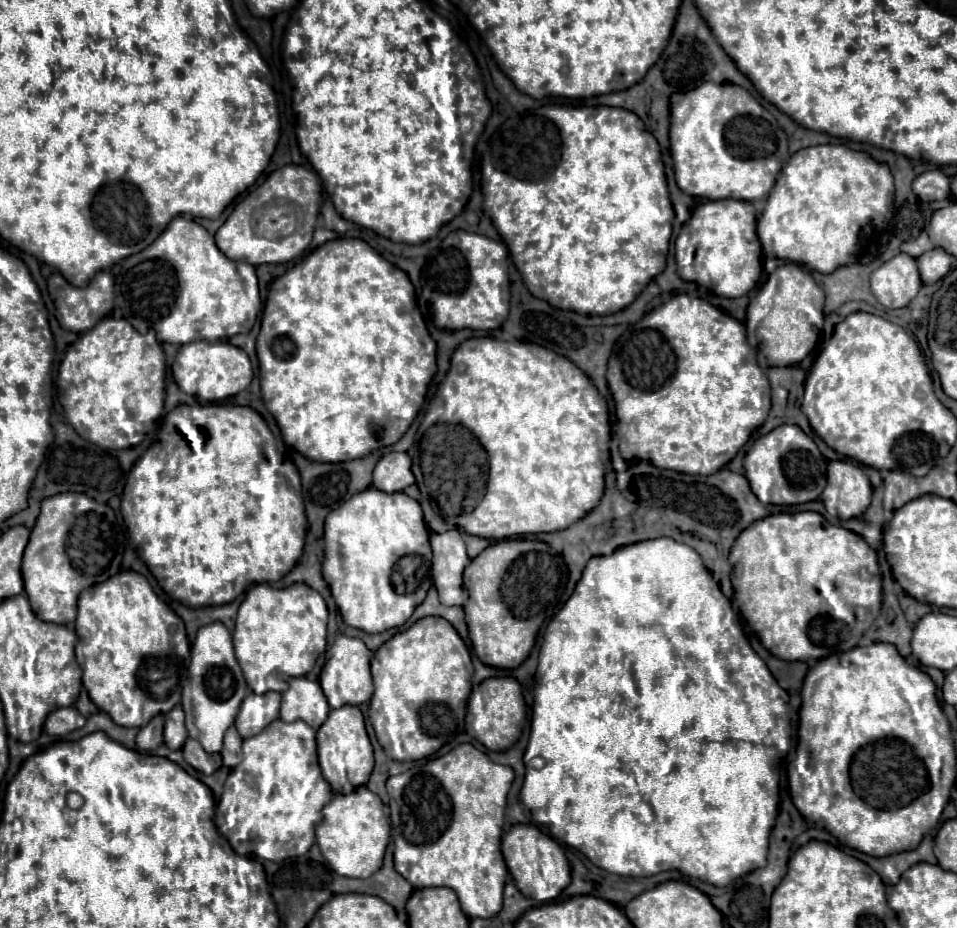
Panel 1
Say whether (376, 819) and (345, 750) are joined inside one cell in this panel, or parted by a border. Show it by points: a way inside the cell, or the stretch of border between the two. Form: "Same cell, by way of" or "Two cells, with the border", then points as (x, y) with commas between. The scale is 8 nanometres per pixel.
Two cells, with the border (333, 794), (350, 794), (351, 792), (353, 792), (353, 790), (355, 790), (355, 788), (361, 787), (362, 785), (366, 786)

